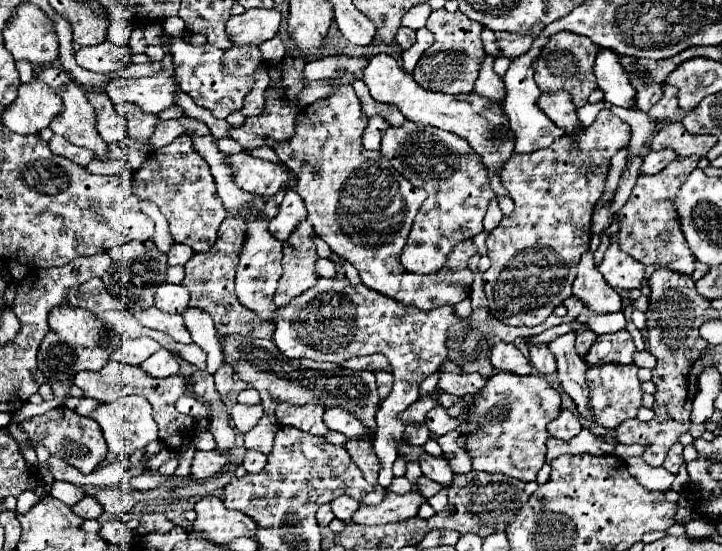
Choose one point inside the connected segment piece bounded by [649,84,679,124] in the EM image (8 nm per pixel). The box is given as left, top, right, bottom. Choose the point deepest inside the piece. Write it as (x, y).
(666, 107)

